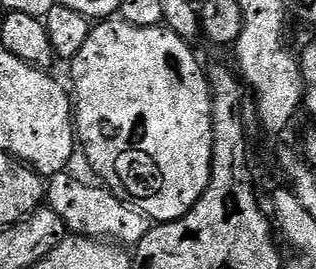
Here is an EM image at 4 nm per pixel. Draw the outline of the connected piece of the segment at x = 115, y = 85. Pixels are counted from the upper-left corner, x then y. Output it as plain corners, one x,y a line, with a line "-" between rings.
115,17
110,21
99,21
94,24
89,33
89,41
85,41
81,53
77,53
77,57
70,60
69,67
71,67
71,79
75,82
75,91
73,87
73,122
77,132
78,142
81,144
81,149
88,155
89,161
93,165
93,169
103,179
104,184
111,192
119,196
121,199
126,199
131,206
143,211
147,214
148,219
154,221
156,224
168,223
174,219
180,219
185,213
189,213
189,209
193,209
193,205
201,197
201,193
205,193
205,189
211,180
211,158
213,157
213,121
211,120
211,87
207,83
207,73
204,64
199,64
199,59
194,55
192,44
186,43
181,37
177,37
177,33
170,31
167,26
160,25
158,27
138,27
132,23
124,23
122,18

